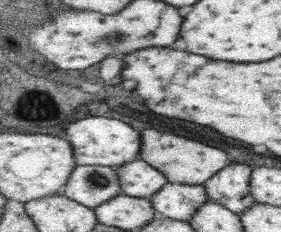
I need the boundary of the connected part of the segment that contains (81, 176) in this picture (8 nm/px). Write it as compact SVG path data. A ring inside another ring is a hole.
M77 165L62 193L81 205L95 209L123 194L117 169L110 166Z

